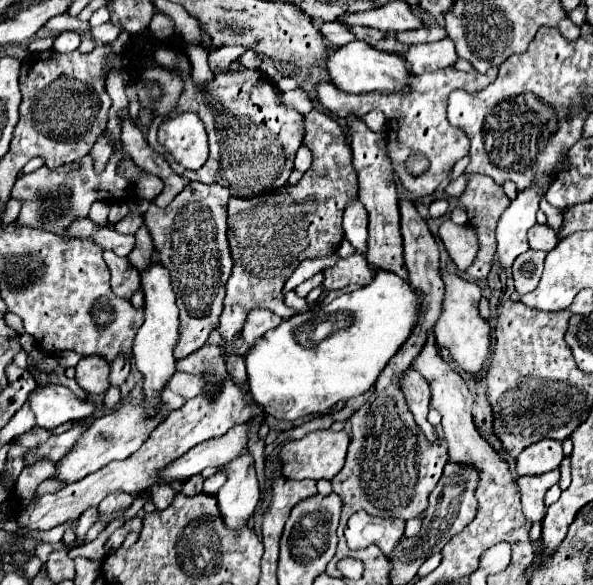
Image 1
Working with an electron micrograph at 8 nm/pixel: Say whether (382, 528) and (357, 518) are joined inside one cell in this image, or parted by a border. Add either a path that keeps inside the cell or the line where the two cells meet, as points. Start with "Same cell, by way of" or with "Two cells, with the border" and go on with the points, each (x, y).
Same cell, by way of (380, 522)

